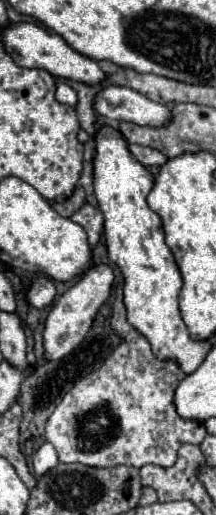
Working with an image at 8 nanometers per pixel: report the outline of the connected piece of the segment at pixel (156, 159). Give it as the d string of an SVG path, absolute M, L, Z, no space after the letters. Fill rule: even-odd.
M142 147L140 149L140 163L142 165L146 165L146 167L152 167L152 165L164 165L168 159L160 153L160 151L156 151L156 149L152 149L152 147Z

